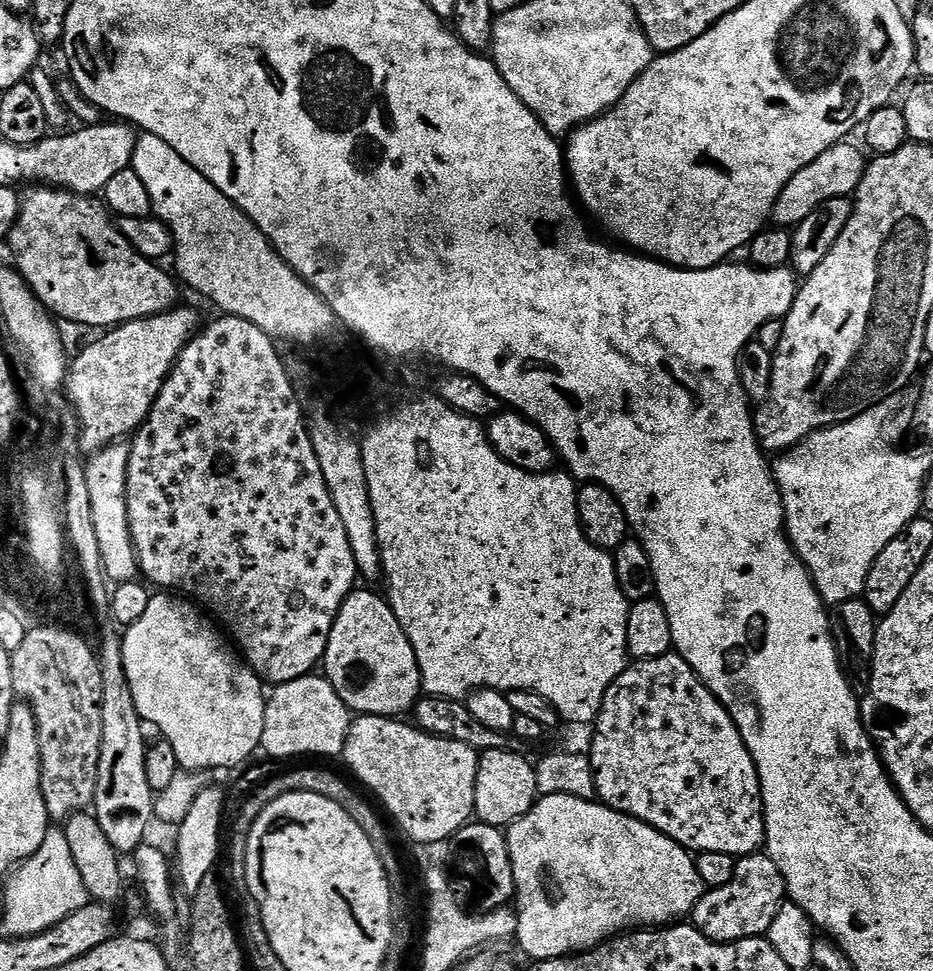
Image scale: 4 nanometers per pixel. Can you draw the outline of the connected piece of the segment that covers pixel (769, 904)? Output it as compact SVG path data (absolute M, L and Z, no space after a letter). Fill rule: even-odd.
M753 854L737 859L734 878L726 882L726 886L705 891L696 903L690 920L706 938L719 944L733 944L736 940L767 934L770 922L774 922L774 914L778 914L785 900L784 879L778 866L766 854Z

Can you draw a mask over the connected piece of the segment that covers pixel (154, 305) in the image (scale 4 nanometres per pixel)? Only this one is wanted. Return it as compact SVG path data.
M36 186L29 192L32 193L29 194L28 200L26 196L26 206L21 207L20 216L16 219L16 225L13 226L8 235L6 247L12 251L12 256L16 259L14 261L16 271L22 274L22 278L28 283L30 290L43 302L44 307L52 313L53 317L59 318L61 321L69 320L72 324L85 324L88 328L111 330L117 324L125 324L131 320L141 320L147 316L157 316L177 307L179 300L176 299L180 296L179 290L176 289L177 281L171 275L168 277L160 269L161 265L157 261L146 259L142 254L138 254L138 250L134 250L134 246L130 246L128 239L120 232L117 221L113 219L107 207L99 199L78 196L74 192L57 190L51 186Z

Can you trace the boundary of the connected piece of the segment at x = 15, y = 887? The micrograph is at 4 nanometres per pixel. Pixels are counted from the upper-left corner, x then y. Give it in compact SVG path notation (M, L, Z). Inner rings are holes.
M49 827L42 846L9 875L4 888L4 932L8 938L36 936L90 903L82 874L74 866L63 827Z

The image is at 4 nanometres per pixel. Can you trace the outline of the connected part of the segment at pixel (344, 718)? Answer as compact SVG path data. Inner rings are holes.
M309 674L285 684L277 684L271 689L267 701L260 739L263 751L280 760L287 756L339 757L343 753L348 737L350 709L323 675Z

